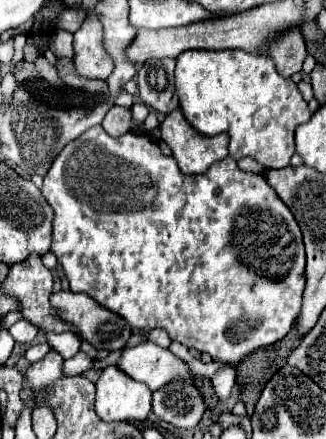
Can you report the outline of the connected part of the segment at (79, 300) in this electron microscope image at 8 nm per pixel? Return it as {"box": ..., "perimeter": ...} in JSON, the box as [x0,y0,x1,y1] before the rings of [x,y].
{"box":[49,291,131,351],"perimeter":[[[59,291],[59,293],[53,293],[49,301],[51,301],[51,307],[57,311],[57,315],[63,321],[67,321],[69,325],[73,325],[83,341],[91,343],[97,349],[107,349],[107,351],[123,349],[125,341],[131,337],[131,327],[121,317],[117,317],[113,311],[101,307],[97,301],[93,301],[93,297],[89,297],[85,293]]]}

